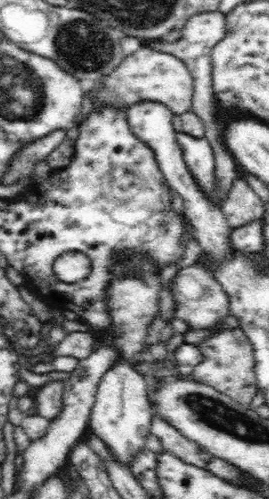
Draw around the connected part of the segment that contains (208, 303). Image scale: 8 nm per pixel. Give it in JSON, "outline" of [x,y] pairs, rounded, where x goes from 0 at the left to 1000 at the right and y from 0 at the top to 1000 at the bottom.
{"outline":[[[740,525],[669,539],[636,577],[651,601],[651,635],[706,649],[706,661],[796,657],[810,645],[859,631],[851,597],[829,573]]]}

